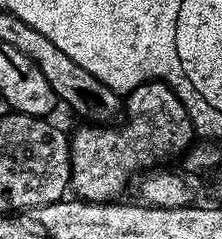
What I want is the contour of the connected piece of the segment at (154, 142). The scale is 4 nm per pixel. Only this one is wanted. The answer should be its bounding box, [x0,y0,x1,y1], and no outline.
[70,80,194,204]

